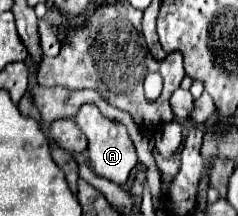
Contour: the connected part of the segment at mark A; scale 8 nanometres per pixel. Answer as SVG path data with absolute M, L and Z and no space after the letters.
M82 105L78 115L74 117L76 125L82 129L82 133L88 137L88 159L92 163L92 169L96 175L106 177L118 185L126 183L130 171L134 169L134 165L138 163L136 159L136 149L124 129L124 125L106 119L96 105Z

